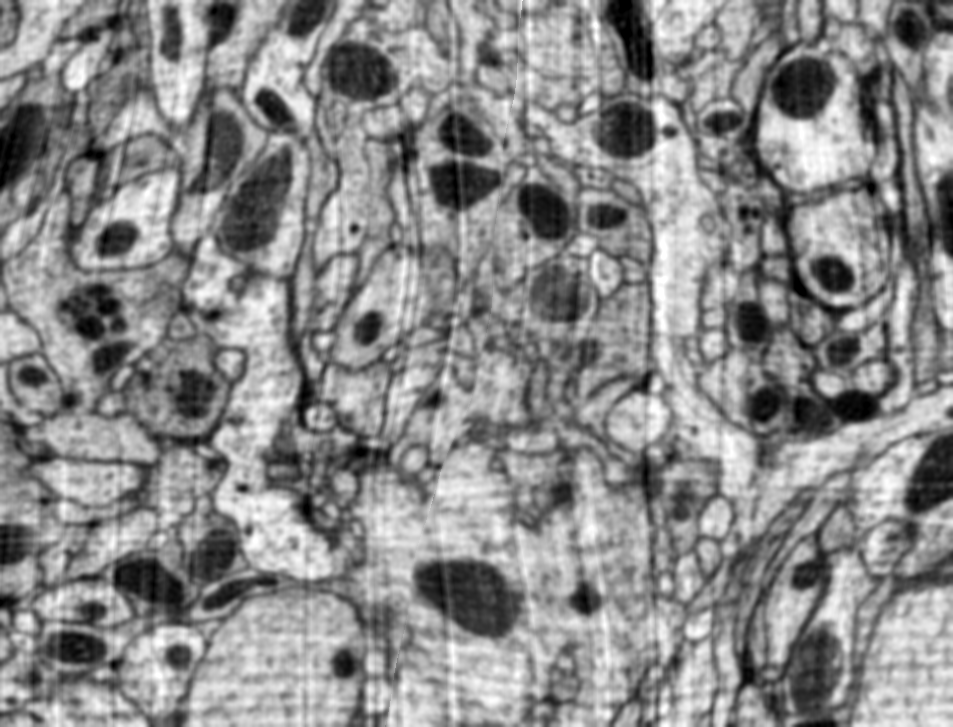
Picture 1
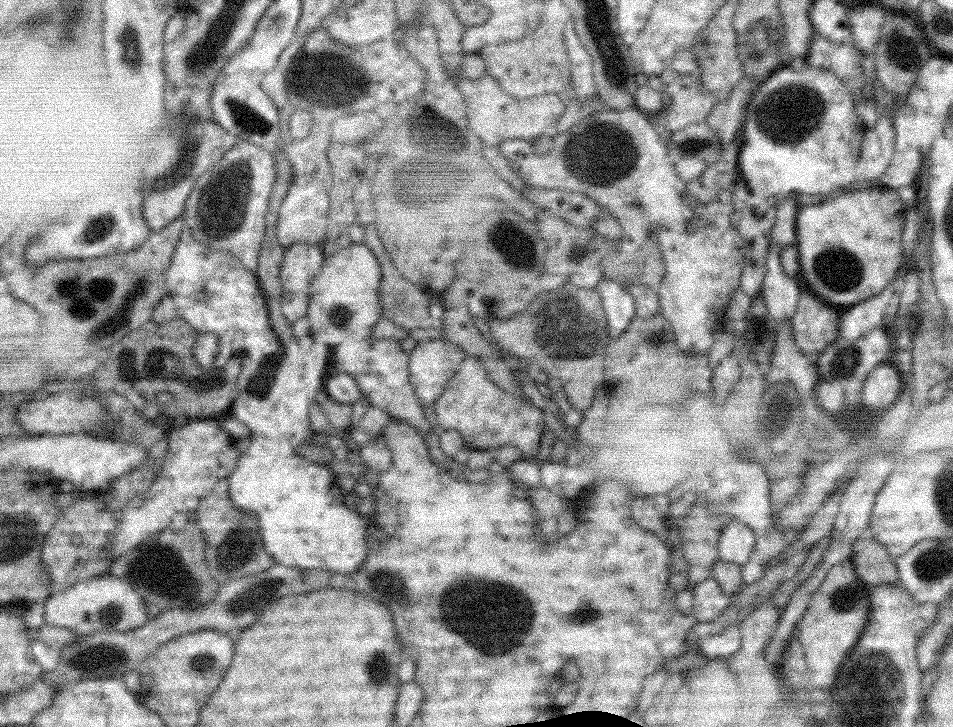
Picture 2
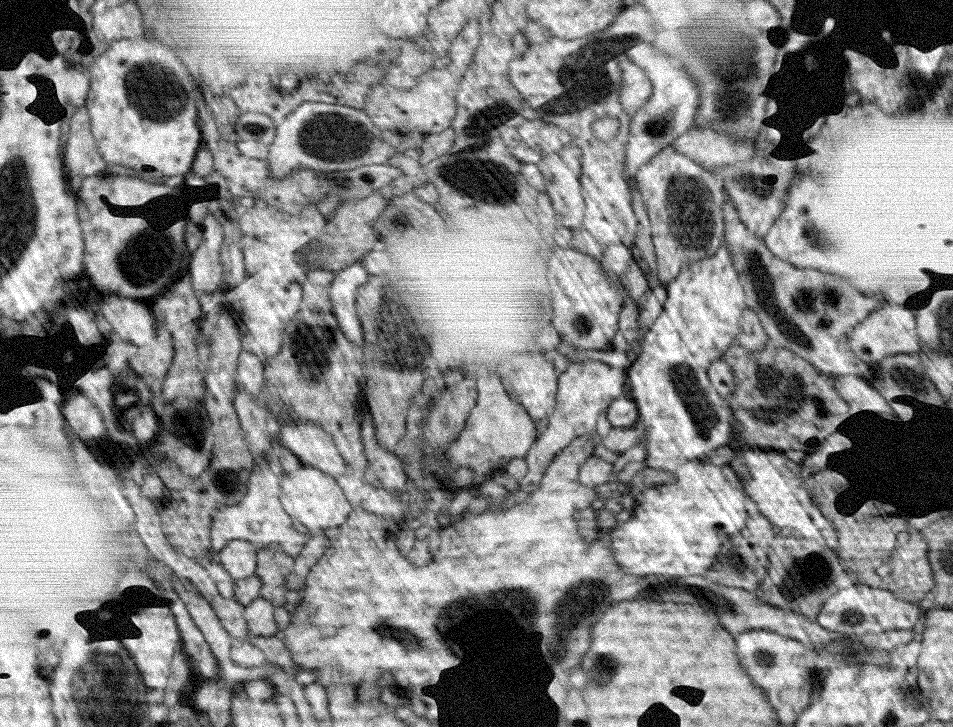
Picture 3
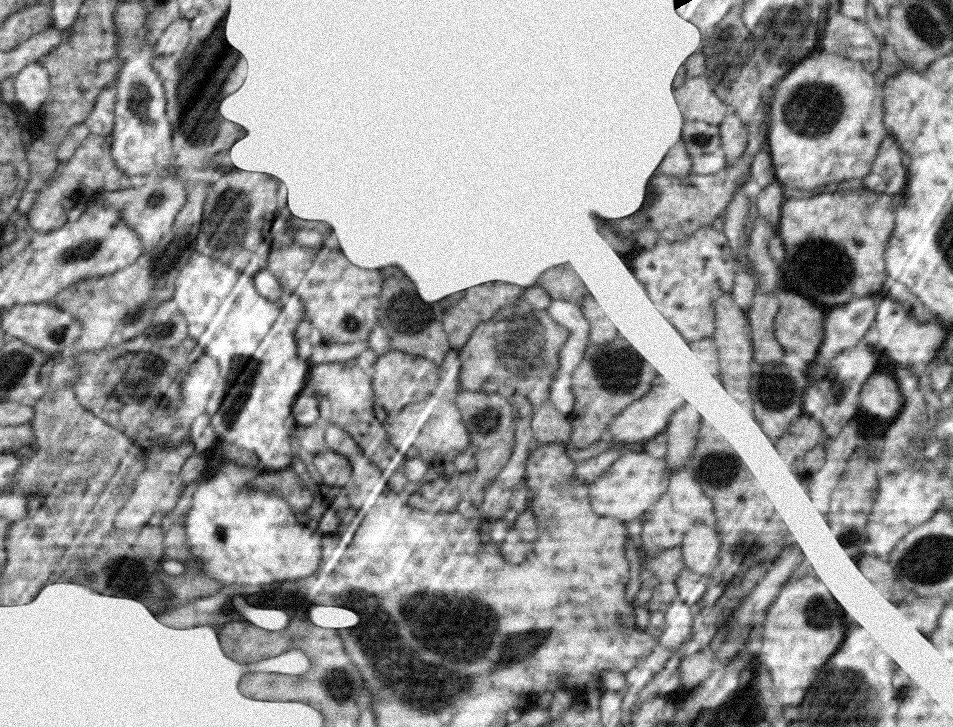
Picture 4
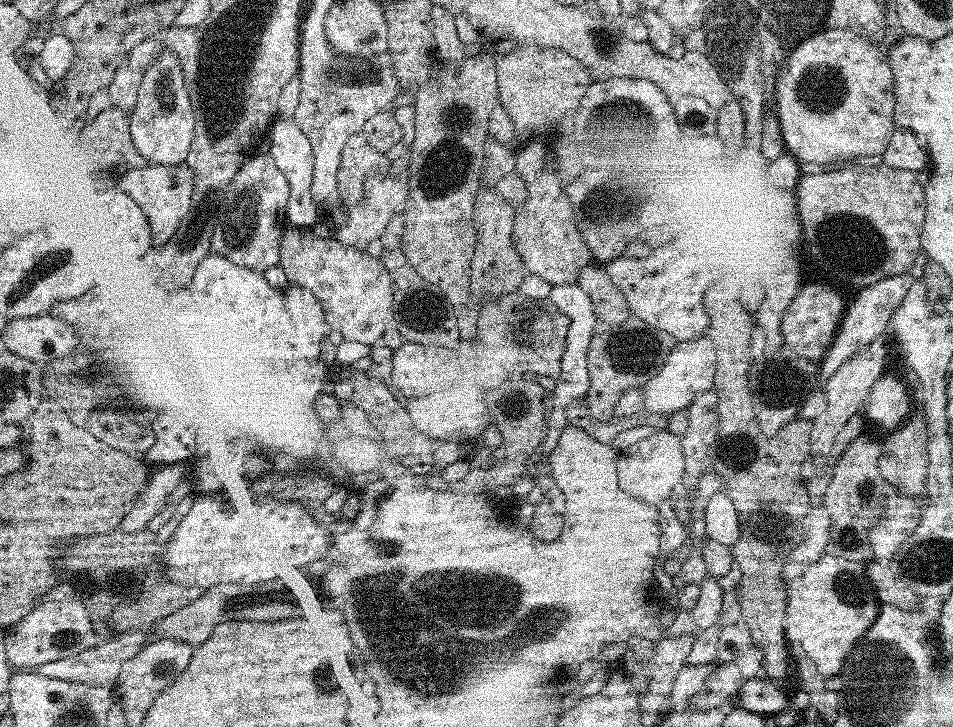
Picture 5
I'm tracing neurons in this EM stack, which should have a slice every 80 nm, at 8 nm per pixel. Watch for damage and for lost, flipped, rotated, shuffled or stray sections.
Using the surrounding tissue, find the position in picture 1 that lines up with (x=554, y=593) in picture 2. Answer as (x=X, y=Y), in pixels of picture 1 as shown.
(x=541, y=574)

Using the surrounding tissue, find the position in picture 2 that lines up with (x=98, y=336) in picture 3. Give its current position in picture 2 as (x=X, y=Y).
(x=893, y=335)

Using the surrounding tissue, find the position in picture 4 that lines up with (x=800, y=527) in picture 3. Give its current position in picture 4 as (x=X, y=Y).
(x=141, y=522)

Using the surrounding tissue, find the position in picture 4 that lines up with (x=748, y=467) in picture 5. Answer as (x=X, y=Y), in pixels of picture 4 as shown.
(x=729, y=486)

